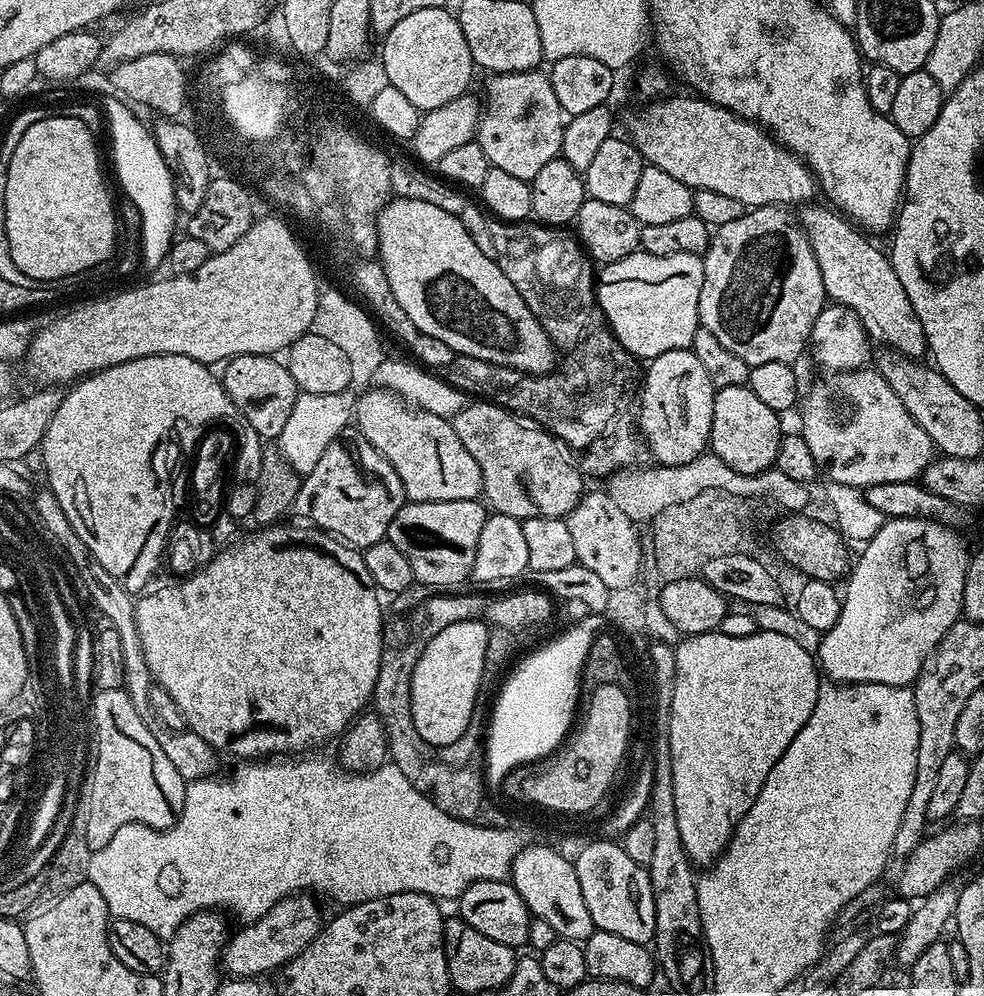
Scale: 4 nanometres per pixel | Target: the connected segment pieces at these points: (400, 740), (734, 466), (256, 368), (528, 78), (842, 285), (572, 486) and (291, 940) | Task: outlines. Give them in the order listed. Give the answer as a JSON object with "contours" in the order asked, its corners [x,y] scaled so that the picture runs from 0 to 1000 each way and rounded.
{"contours":[[[[445,594],[427,605],[415,618],[402,624],[393,626],[387,638],[387,657],[385,676],[382,678],[381,693],[378,698],[378,709],[393,733],[393,747],[423,747],[427,755],[423,759],[437,759],[443,755],[441,750],[433,746],[420,725],[419,688],[420,671],[423,662],[435,646],[445,639],[453,629],[462,624],[474,623],[487,619],[490,615],[490,604],[484,596],[461,596],[462,594]]],[[[738,388],[728,392],[726,400],[726,422],[724,424],[724,441],[722,443],[723,457],[734,460],[742,472],[750,472],[750,476],[769,478],[772,474],[779,474],[788,467],[795,431],[794,419],[783,408],[777,408],[759,388]]],[[[238,357],[227,366],[228,378],[226,373],[226,385],[234,404],[252,419],[261,439],[269,438],[276,443],[287,436],[287,428],[291,428],[291,420],[295,420],[303,397],[292,364],[283,362],[280,357]]],[[[542,70],[506,72],[495,79],[496,104],[494,100],[484,141],[499,168],[539,183],[555,163],[569,157],[575,114],[563,95],[562,77],[556,71]]],[[[829,203],[818,204],[812,210],[811,224],[821,236],[827,251],[827,259],[831,261],[838,298],[847,306],[863,309],[876,323],[883,342],[890,344],[891,341],[894,347],[909,353],[916,353],[918,357],[938,358],[943,353],[941,335],[937,331],[937,323],[933,323],[933,315],[929,315],[929,307],[925,307],[925,299],[921,299],[921,291],[917,288],[917,283],[913,283],[913,275],[909,271],[905,260],[899,254],[897,257],[882,242],[885,240],[875,230],[867,227],[855,214],[845,208],[832,209]]],[[[492,400],[483,404],[473,405],[457,425],[470,448],[486,464],[486,472],[490,472],[490,498],[499,513],[529,524],[544,518],[576,519],[593,498],[596,482],[588,469],[573,459],[574,447],[557,433],[543,425],[530,424],[528,418],[503,404]]],[[[317,898],[292,900],[274,910],[266,922],[239,933],[224,957],[224,972],[236,982],[264,982],[267,976],[278,976],[296,966],[325,937],[327,923],[320,903]]]]}

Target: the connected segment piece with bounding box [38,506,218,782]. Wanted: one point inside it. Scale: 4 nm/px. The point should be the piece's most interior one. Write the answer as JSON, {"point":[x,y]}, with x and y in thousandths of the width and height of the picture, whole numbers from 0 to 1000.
{"point":[196,761]}

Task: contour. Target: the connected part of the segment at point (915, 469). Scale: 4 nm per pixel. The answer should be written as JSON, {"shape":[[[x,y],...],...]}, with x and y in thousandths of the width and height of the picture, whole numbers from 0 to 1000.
{"shape":[[[879,367],[868,373],[847,373],[836,380],[838,382],[830,381],[816,399],[817,415],[813,422],[817,427],[811,434],[819,440],[819,448],[823,448],[823,456],[827,456],[830,471],[836,477],[838,474],[842,483],[877,492],[896,484],[930,483],[938,476],[949,460],[948,444],[941,432],[925,420],[925,412],[917,408],[913,396],[904,392],[893,373]]]}

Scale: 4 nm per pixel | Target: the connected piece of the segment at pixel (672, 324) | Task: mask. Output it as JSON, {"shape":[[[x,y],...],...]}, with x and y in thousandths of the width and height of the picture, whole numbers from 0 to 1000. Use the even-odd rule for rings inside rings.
{"shape":[[[649,251],[641,253],[623,265],[615,265],[609,270],[606,281],[606,302],[611,305],[622,333],[644,358],[662,363],[681,351],[702,350],[707,330],[711,328],[709,299],[713,295],[715,278],[715,258],[705,255],[657,255]]]}

